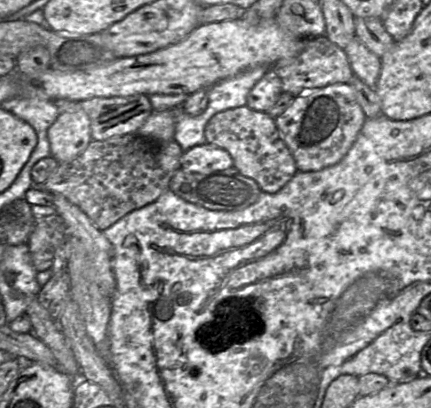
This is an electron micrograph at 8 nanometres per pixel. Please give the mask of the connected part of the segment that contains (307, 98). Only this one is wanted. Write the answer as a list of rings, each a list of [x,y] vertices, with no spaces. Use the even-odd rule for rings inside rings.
[[[334,84],[296,96],[288,108],[275,118],[281,139],[289,148],[300,172],[316,172],[339,163],[355,142],[366,116],[350,84]]]

